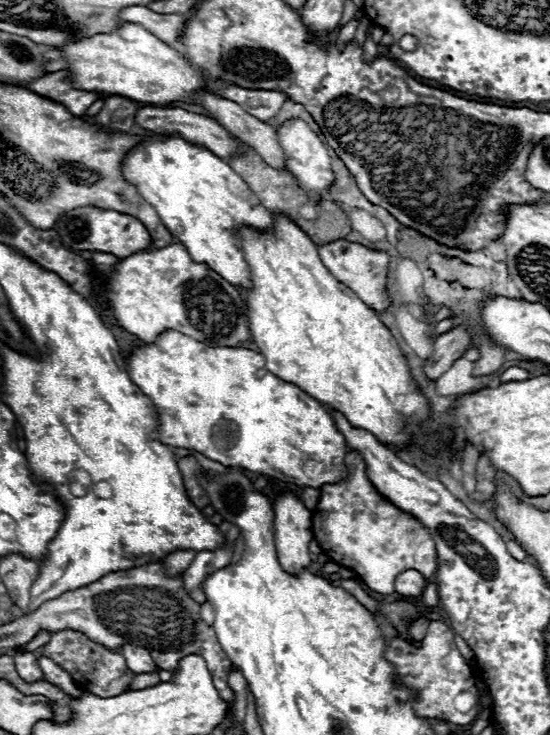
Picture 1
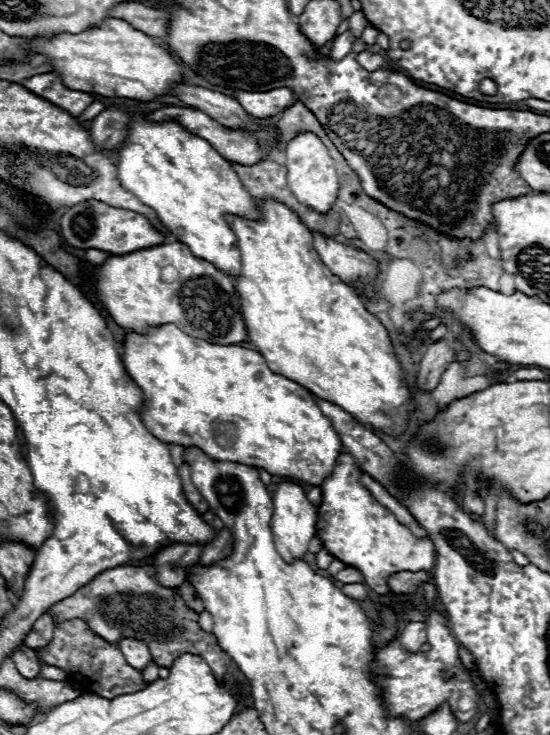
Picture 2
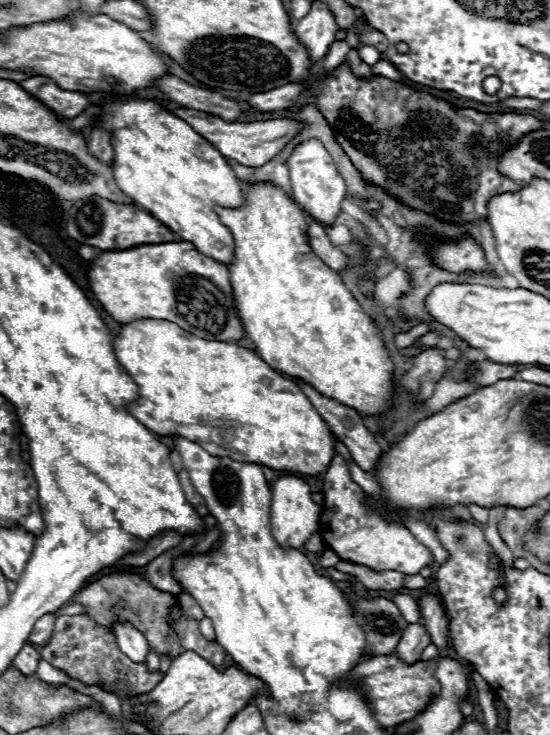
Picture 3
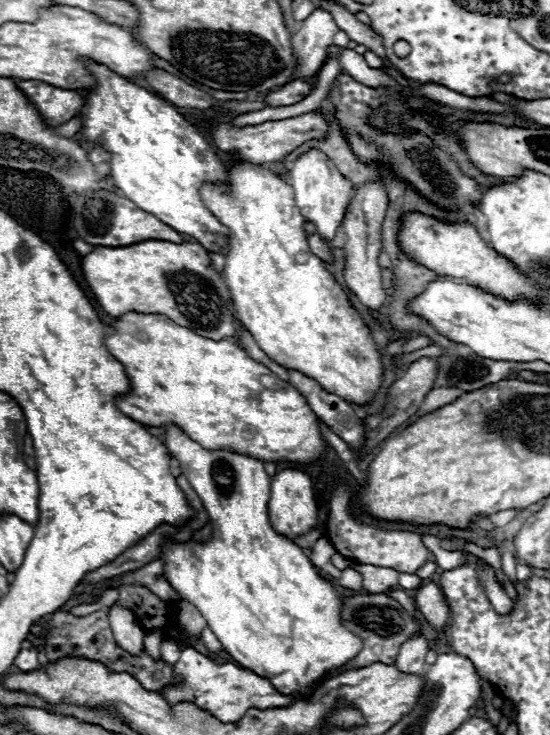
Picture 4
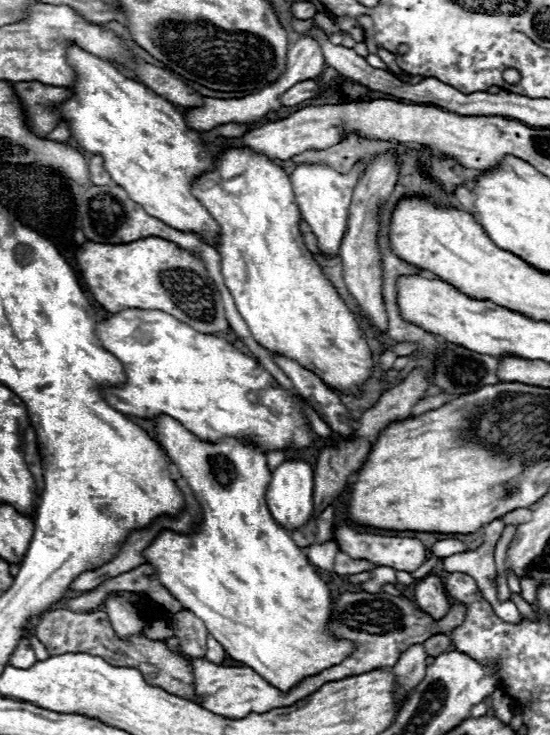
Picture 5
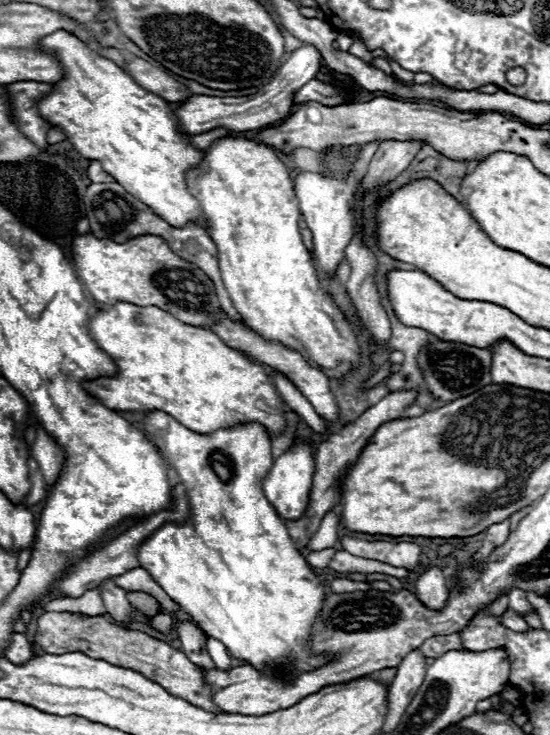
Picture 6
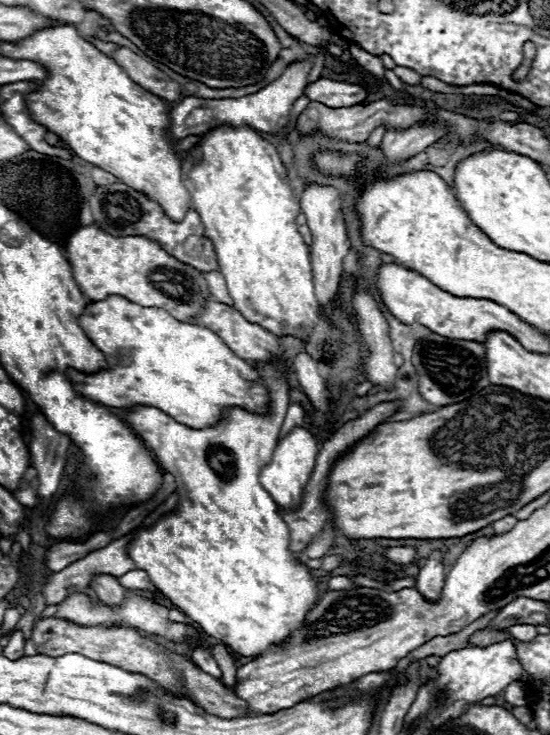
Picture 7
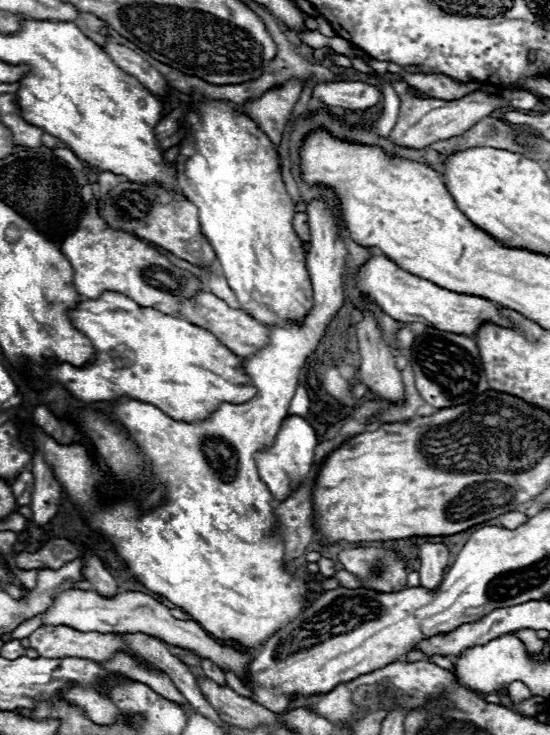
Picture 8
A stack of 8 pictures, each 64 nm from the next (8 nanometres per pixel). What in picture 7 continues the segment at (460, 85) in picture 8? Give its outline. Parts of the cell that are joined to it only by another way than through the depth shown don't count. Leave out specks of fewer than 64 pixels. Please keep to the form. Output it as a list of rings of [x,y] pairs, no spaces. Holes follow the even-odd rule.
[[[396,66],[394,72],[396,72],[396,76],[398,76],[402,82],[406,82],[406,84],[420,84],[420,76],[418,76],[414,70],[408,70],[408,68],[402,68],[402,66]]]

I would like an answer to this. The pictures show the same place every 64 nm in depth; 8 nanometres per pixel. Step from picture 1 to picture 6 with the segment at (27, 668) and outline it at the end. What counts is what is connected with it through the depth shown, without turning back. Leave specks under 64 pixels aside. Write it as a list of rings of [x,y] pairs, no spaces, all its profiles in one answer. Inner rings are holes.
[[[16,632],[14,638],[12,638],[12,644],[10,644],[8,650],[4,652],[4,656],[6,656],[12,664],[26,664],[26,662],[34,656],[34,652],[32,652],[26,636]]]

